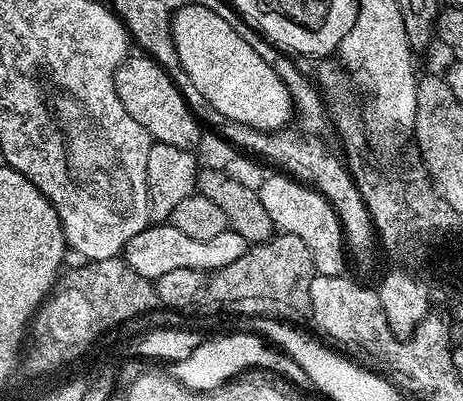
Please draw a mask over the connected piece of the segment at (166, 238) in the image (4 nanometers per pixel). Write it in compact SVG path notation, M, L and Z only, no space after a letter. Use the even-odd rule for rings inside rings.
M151 223L140 233L133 235L133 239L129 239L121 257L133 271L137 271L137 274L156 279L180 267L200 271L229 267L229 263L234 263L235 260L241 259L241 255L245 255L248 247L247 241L230 227L221 231L221 235L216 235L214 239L193 239L190 235L177 231L177 227L169 223Z

